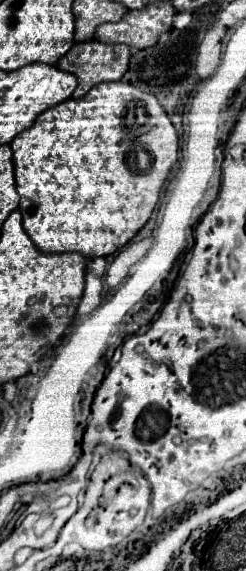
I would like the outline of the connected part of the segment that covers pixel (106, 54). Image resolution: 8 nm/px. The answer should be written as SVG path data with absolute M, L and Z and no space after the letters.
M100 40L76 42L66 56L56 64L60 70L78 76L78 88L74 98L82 98L92 86L100 82L120 80L128 70L130 46L126 44L104 44Z

